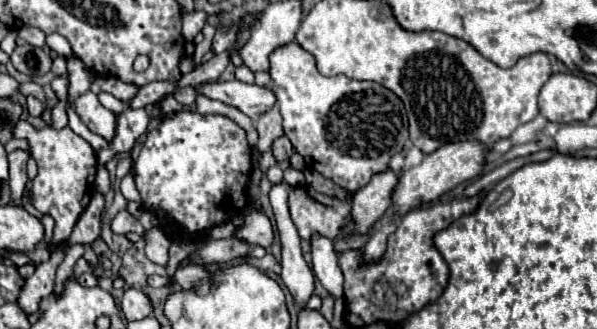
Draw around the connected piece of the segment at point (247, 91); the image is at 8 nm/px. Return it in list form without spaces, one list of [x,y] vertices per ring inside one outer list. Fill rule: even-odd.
[[[239,80],[205,82],[199,86],[199,92],[207,94],[207,98],[211,100],[221,100],[225,104],[239,108],[253,122],[259,120],[263,112],[275,106],[275,94],[271,94],[271,88],[261,88],[257,84],[245,84]]]

